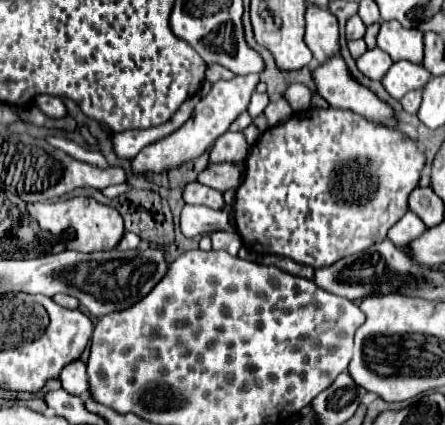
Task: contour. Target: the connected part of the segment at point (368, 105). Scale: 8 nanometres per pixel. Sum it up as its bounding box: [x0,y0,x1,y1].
[313,55,397,127]

